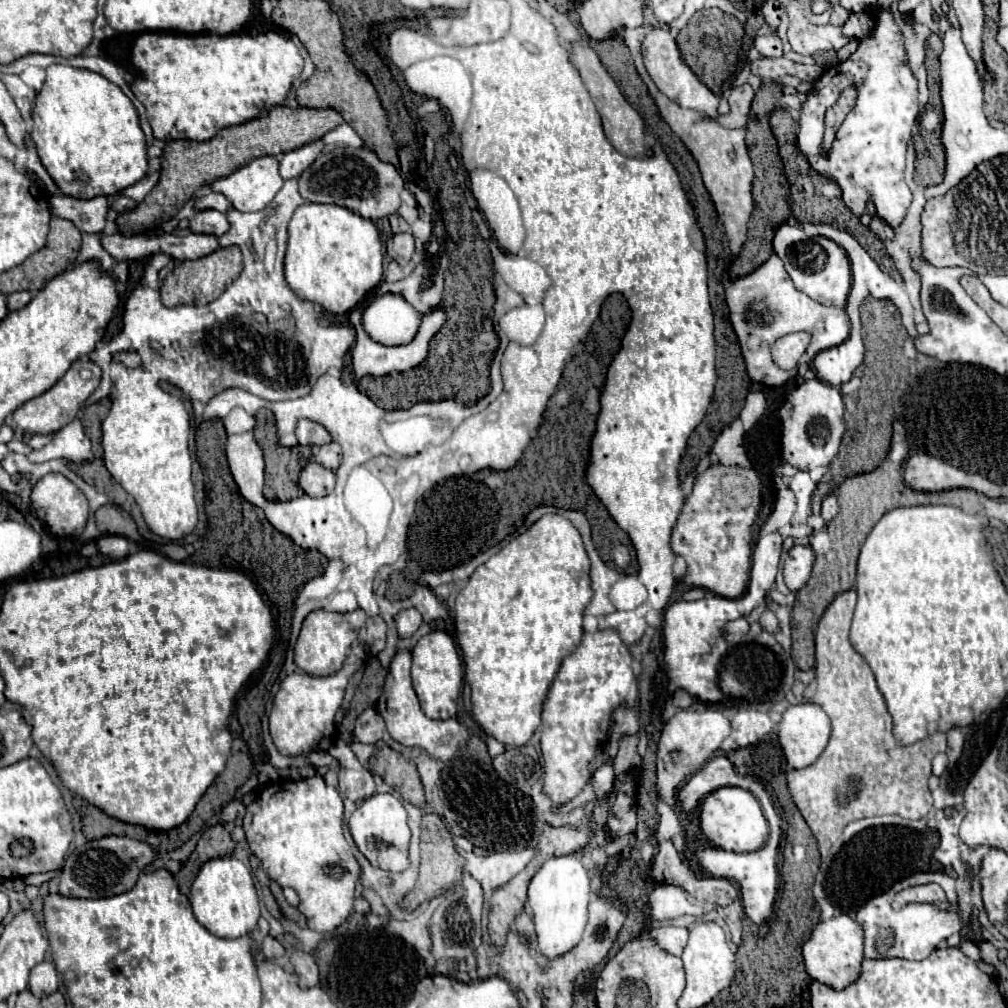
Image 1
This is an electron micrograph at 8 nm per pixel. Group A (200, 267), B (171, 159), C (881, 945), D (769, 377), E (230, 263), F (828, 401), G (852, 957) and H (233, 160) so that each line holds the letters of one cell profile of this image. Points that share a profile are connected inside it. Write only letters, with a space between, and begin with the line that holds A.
A E
B H
C
D
F
G

